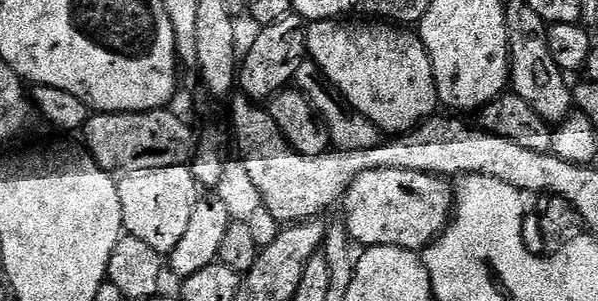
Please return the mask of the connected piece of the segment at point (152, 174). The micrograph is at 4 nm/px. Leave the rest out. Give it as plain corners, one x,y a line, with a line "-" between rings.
189,164
125,174
118,181
123,230
129,236
148,243
152,251
169,255
176,243
180,243
189,221
192,220
192,210
200,200
198,192
200,186

